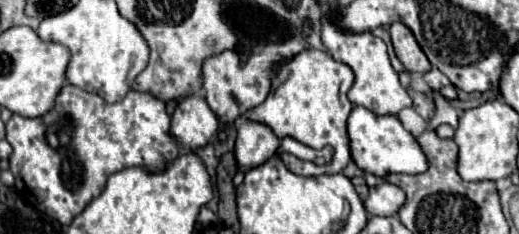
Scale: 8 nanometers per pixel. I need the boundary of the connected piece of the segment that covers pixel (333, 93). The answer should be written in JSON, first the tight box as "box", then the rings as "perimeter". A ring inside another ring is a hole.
{"box":[245,50,353,176],"perimeter":[[[303,50],[293,58],[285,60],[277,70],[271,92],[267,100],[245,114],[247,120],[265,124],[273,130],[277,138],[291,136],[311,148],[333,146],[335,154],[327,166],[309,166],[293,168],[291,172],[301,176],[321,176],[321,174],[339,174],[351,160],[349,138],[347,138],[347,116],[353,104],[347,98],[347,90],[353,84],[353,72],[349,66],[331,58],[331,54],[321,50]],[[283,78],[283,80],[281,80]]]}

